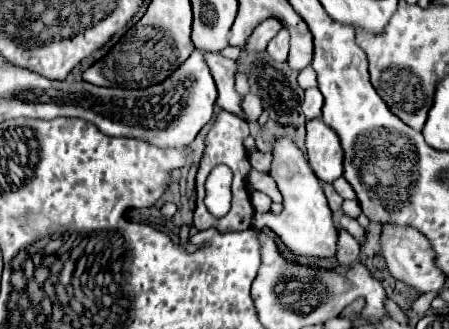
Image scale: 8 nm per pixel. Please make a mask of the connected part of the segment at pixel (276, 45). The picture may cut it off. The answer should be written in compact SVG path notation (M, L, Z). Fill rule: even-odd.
M287 28L279 30L279 34L269 42L267 52L273 60L279 60L279 62L287 60L287 54L289 54L289 32L287 32Z

